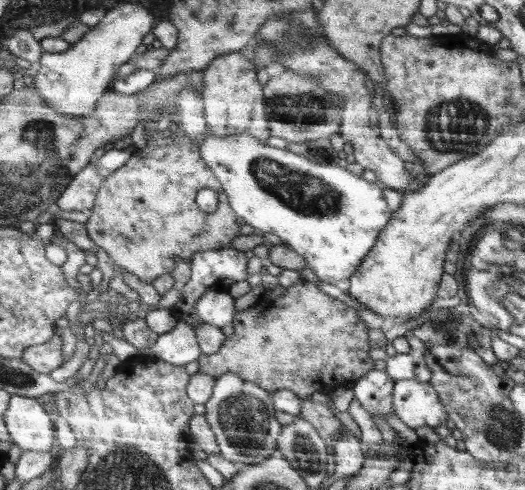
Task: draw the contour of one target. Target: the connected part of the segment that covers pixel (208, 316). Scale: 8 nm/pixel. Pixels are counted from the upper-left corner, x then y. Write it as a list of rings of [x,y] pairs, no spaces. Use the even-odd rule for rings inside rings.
[[[206,292],[196,305],[202,324],[222,328],[232,324],[235,317],[234,298],[228,292]]]

